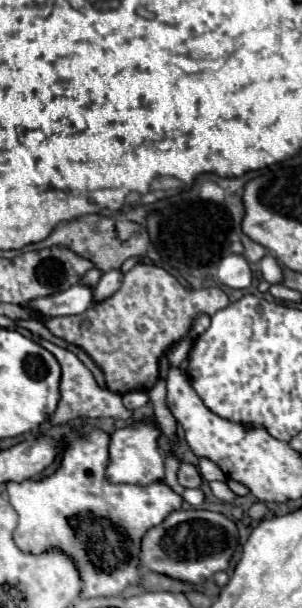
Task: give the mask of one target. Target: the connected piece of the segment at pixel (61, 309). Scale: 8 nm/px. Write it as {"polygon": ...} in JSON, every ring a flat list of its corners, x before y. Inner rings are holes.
{"polygon":[[73,285,67,291,61,291,57,295,35,299,31,301,31,307,39,309,43,315,55,317,55,315,77,315,83,313,93,305,93,287,91,285]]}

